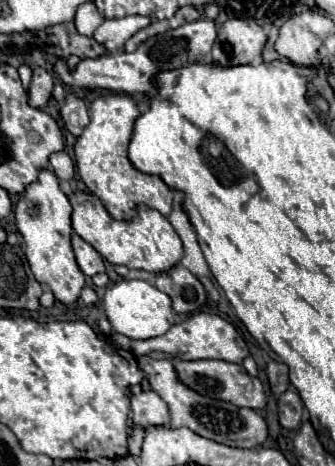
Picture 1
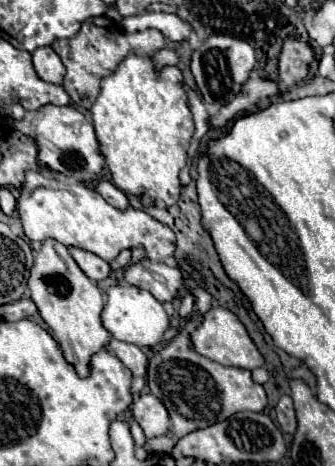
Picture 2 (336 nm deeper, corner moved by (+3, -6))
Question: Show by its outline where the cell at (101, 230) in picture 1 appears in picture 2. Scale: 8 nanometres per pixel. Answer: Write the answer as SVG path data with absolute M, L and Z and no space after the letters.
M28 172L18 196L18 214L30 240L44 242L48 236L64 246L88 250L112 262L122 250L142 248L152 262L166 262L176 250L174 232L140 208L118 210L86 184L62 184L40 172Z

